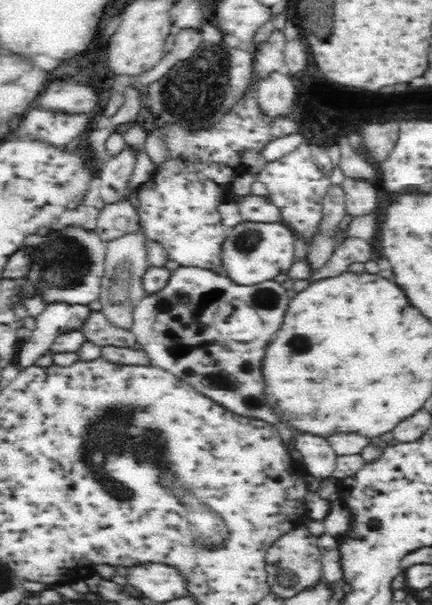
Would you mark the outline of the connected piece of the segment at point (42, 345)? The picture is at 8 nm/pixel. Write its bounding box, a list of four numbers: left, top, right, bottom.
[16,304,91,370]

